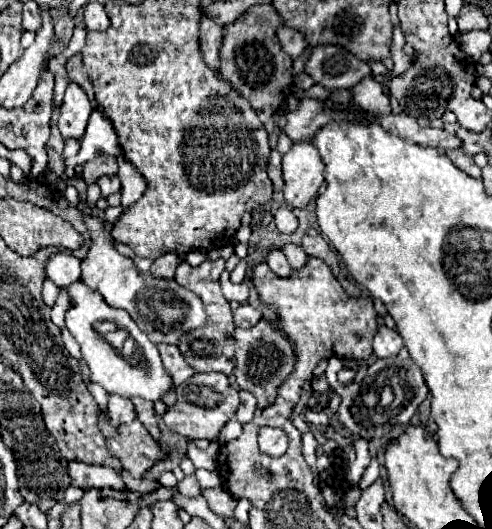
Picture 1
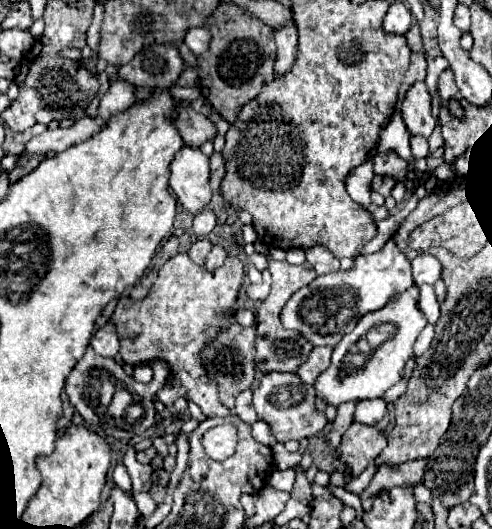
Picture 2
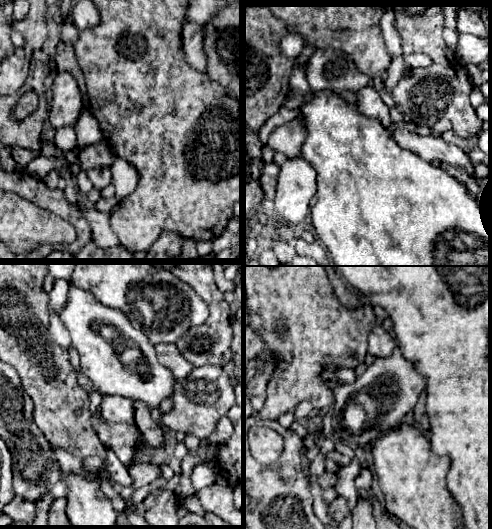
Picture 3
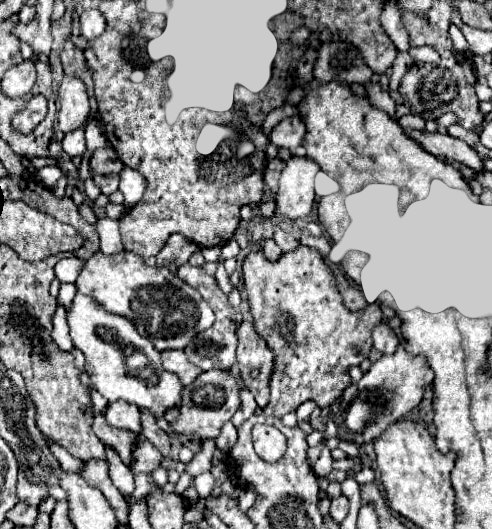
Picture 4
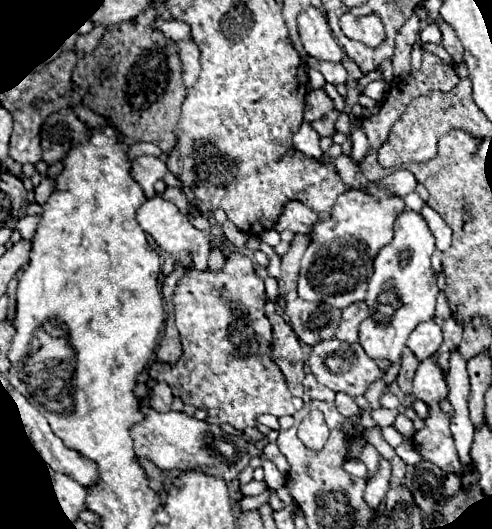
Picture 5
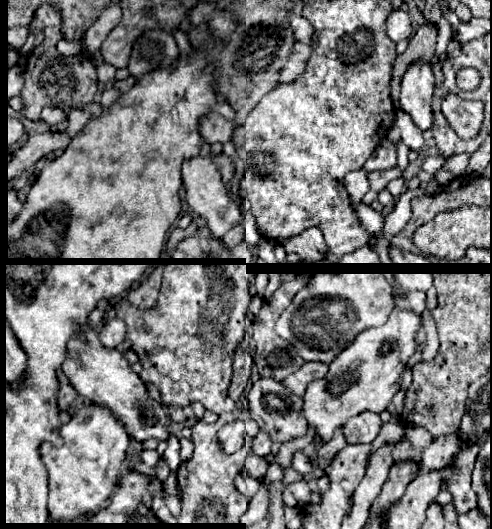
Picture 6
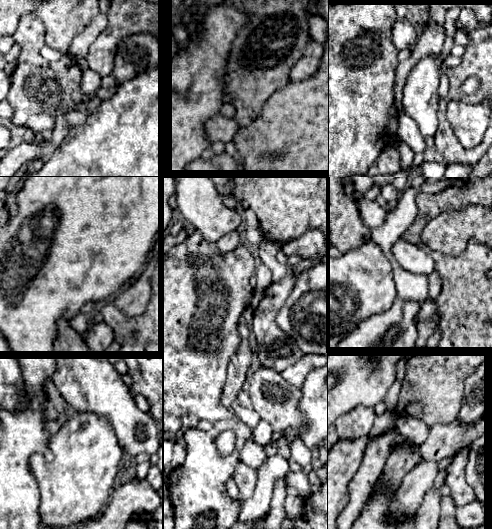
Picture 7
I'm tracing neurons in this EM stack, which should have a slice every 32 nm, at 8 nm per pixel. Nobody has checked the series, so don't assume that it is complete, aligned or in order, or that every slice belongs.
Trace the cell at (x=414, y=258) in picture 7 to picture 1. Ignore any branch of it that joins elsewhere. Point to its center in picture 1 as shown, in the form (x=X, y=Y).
(x=64, y=269)

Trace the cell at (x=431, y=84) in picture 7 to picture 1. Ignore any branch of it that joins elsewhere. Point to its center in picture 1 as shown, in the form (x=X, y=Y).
(x=76, y=111)

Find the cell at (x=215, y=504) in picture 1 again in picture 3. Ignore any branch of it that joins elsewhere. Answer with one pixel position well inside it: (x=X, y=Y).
(x=218, y=499)

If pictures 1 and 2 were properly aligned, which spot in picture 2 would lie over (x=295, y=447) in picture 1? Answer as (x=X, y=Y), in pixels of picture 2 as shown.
(x=196, y=447)

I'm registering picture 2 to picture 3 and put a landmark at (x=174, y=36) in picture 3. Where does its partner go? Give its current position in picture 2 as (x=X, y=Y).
(x=309, y=43)

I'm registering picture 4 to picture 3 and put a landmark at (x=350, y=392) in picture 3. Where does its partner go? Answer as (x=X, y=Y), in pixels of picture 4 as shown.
(x=355, y=390)

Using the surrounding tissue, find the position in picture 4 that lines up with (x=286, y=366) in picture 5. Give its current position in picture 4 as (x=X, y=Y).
(x=260, y=373)

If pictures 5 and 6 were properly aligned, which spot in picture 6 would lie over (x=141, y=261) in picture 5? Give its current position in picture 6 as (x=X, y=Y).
(x=163, y=204)

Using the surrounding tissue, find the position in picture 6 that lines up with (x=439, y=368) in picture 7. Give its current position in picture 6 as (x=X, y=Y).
(x=445, y=374)

